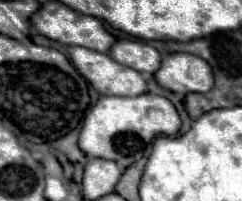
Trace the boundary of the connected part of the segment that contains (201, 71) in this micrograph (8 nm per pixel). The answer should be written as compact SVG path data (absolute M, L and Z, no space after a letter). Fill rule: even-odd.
M169 54L161 60L155 80L161 88L189 94L189 92L209 92L213 84L209 64L193 54Z

